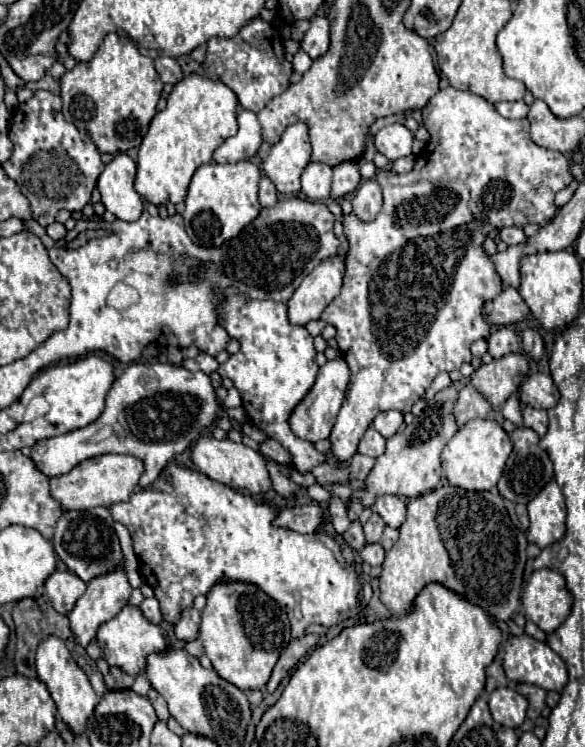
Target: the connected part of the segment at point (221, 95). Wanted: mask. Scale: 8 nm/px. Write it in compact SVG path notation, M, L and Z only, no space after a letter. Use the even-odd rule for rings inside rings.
M187 74L183 80L179 80L173 88L173 92L167 98L167 106L163 112L159 112L149 126L149 132L145 134L141 146L139 146L139 160L137 160L137 178L135 178L135 190L153 204L167 204L167 202L183 202L187 196L187 186L191 176L201 164L211 162L211 154L217 146L221 146L229 136L237 134L237 108L239 100L237 94L223 84L221 80L211 80L201 74Z

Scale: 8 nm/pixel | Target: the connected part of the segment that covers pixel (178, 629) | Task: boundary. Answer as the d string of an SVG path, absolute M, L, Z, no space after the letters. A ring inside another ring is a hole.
M187 608L183 610L181 620L175 624L175 636L181 642L191 642L197 638L199 632L199 624L201 624L201 612L197 608Z

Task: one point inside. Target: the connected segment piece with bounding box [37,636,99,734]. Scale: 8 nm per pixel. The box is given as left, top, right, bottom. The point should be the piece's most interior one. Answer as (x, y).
(75, 699)

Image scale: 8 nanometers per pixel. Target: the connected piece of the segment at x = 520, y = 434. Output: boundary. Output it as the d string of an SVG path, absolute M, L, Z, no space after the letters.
M517 428L511 434L513 440L513 452L507 460L505 472L499 480L499 492L503 498L511 500L511 502L523 502L527 504L531 498L535 498L539 494L539 490L543 490L543 486L547 486L553 480L553 464L549 460L549 456L539 448L539 436L535 430L531 428Z

